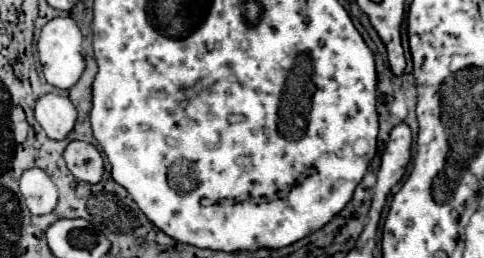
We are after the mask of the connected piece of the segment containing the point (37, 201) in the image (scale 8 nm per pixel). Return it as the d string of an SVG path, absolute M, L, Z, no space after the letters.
M31 168L23 172L21 176L21 194L27 200L27 206L31 214L49 214L57 206L57 188L53 180L41 170L41 168Z

